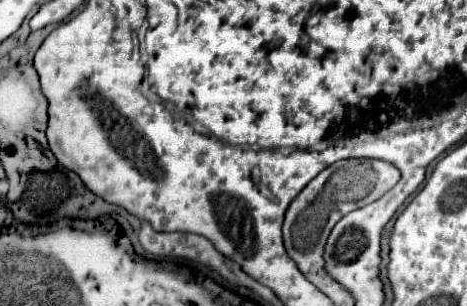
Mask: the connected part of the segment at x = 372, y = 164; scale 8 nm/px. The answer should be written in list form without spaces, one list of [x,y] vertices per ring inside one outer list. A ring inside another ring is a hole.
[[[350,158],[338,160],[336,164],[322,170],[288,206],[284,222],[324,222],[324,238],[328,238],[334,224],[346,216],[348,212],[362,208],[380,196],[384,196],[396,182],[400,180],[400,172],[396,166],[384,160],[372,158]]]

